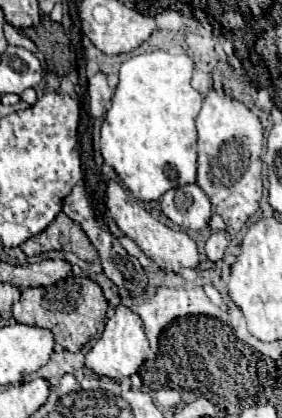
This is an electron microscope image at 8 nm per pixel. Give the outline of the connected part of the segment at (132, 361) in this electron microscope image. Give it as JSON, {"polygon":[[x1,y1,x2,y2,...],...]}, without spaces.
{"polygon":[[120,305,114,309,114,315,108,319,100,341,96,341,94,347,86,353,84,365,100,377,110,377,114,381,120,381,124,377,134,375,140,369,140,365,146,361,148,349,150,347,148,347,148,339,146,339,140,317,134,315,130,309,126,309,124,305]]}

